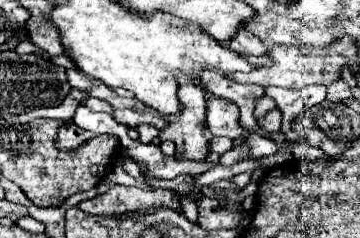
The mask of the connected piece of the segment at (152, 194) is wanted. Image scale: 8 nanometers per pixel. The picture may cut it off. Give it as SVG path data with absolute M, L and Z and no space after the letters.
M115 185L107 193L97 195L95 199L79 203L79 209L89 215L131 215L143 213L153 207L169 207L181 213L181 199L175 191L165 189L139 189L139 187L123 187Z

